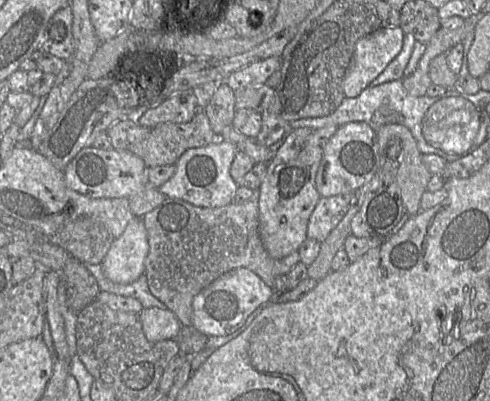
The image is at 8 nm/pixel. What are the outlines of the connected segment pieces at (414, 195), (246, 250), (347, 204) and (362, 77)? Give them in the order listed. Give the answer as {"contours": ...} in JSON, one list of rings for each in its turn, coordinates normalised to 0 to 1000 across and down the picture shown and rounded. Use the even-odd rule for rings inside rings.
{"contours":[[[[792,309],[767,327],[773,389],[790,384],[792,352],[810,342],[818,349],[820,377],[802,406],[810,406],[808,451],[829,531],[847,536],[857,521],[857,499],[871,474],[884,436],[863,409],[861,382],[853,372],[839,327],[818,309]]],[[[529,471],[516,474],[514,489],[496,506],[476,504],[445,519],[404,516],[369,496],[339,494],[290,549],[304,606],[294,681],[304,723],[359,786],[371,815],[392,810],[396,741],[453,686],[500,666],[557,718],[565,688],[586,686],[612,653],[608,626],[576,646],[559,646],[543,626],[529,581]]],[[[731,474],[653,491],[627,564],[627,591],[657,606],[727,504]]],[[[808,65],[733,97],[700,197],[702,237],[722,244],[747,222],[816,132],[822,95],[822,75]]]]}

